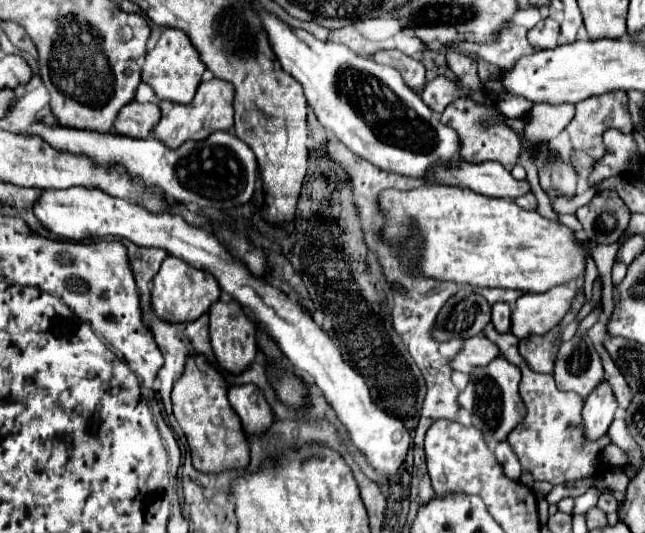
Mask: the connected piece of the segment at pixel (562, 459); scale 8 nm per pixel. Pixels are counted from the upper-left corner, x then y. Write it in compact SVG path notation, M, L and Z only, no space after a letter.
M492 323L484 327L486 337L500 347L500 353L510 361L516 363L522 369L522 381L520 381L520 397L526 407L526 415L520 421L520 425L508 435L508 443L518 455L522 469L530 471L534 479L538 481L550 481L552 485L560 483L570 483L584 479L580 469L600 469L600 455L602 451L612 443L612 439L602 435L596 441L586 441L584 439L584 423L582 423L582 407L584 399L576 393L564 393L558 391L554 385L552 375L542 375L534 373L526 367L522 357L518 355L518 339L512 333L496 333Z

